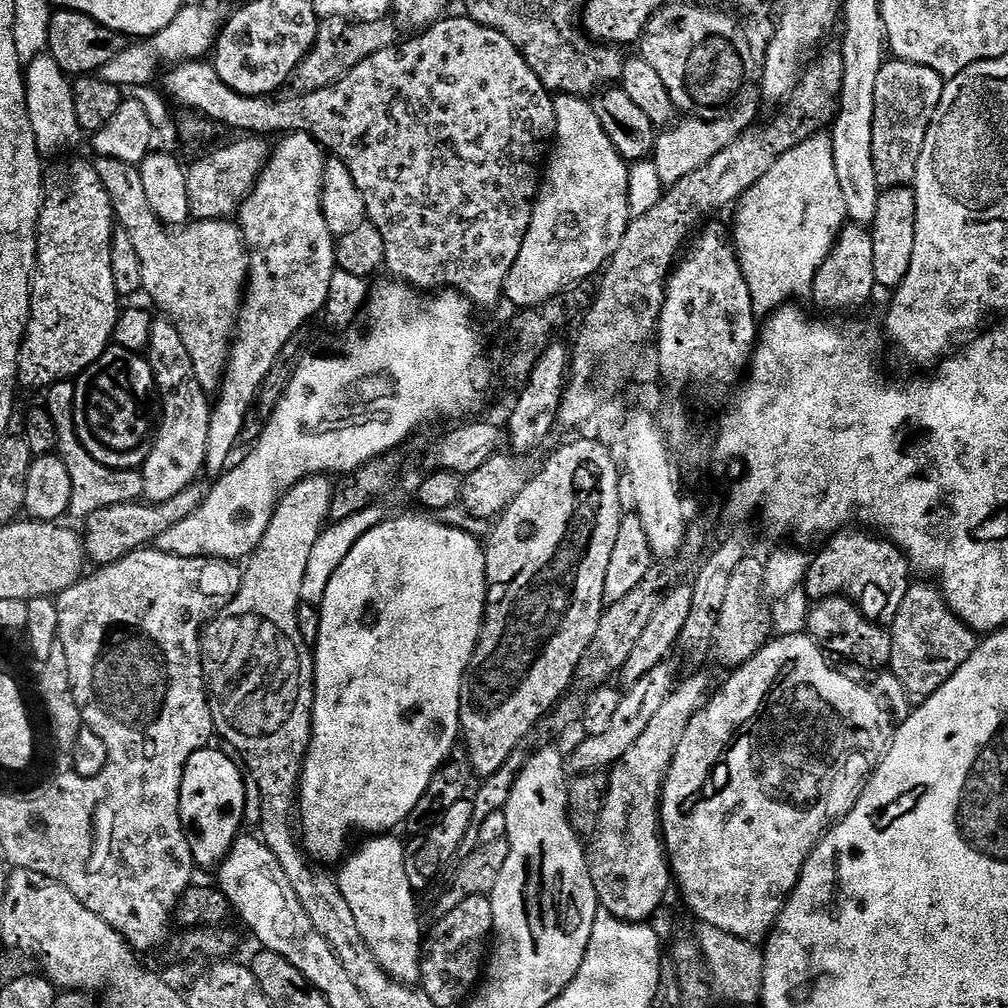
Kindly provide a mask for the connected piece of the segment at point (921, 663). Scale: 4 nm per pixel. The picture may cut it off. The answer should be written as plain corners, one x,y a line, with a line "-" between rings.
916,583
909,587
906,598
902,598
902,606
898,606
898,614
890,626
890,635
892,637
890,672
891,675
898,678
902,690
908,695
908,703
912,706
919,706
925,700
929,700
956,673
958,666
962,666
962,662
966,662
966,658
970,658
970,654
974,654
978,643
977,633
967,628
950,611
948,603
944,600
944,595
940,593
940,589
935,583

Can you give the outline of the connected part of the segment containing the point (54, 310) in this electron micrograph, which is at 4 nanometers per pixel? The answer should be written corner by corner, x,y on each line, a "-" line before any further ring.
64,158
53,163
56,165
53,168
49,167
44,174
44,207
40,210
40,221
36,227
36,271
32,274
32,309
28,315
28,327
24,330
24,340
20,343
18,384
21,389
41,388
41,390
47,390
60,380
72,380
80,376
94,362
98,362
98,358
102,358
102,354
113,343
112,335
116,329
116,318
122,308
121,301
114,290
114,270
110,270
110,246
114,231
114,217
108,191
102,186
95,167
91,163
68,159
72,158

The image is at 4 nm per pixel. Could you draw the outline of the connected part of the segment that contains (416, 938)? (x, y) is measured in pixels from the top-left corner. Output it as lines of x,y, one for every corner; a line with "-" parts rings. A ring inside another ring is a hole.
376,834
365,839
368,841
339,865
338,883
342,898
346,898
354,914
354,922
358,922
358,931
382,970
401,984
416,986
420,983
422,947
420,920
416,917
417,893
410,886
410,878
406,878
405,841
394,837
392,834

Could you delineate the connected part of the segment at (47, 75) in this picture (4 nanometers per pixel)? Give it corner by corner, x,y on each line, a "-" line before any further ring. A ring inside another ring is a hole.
41,54
35,56
30,61
27,61
26,71
24,72
24,89
26,90
26,110
28,111
28,117
30,118
30,126
34,130
34,142
36,143
36,149
40,151
41,157
48,158
48,156
56,156
52,158
60,158
65,154
71,153
68,152
76,143
82,139
82,133
80,127
78,126
78,118
74,114
74,94
72,93
73,81
65,74
64,71
58,66
58,62
50,54

